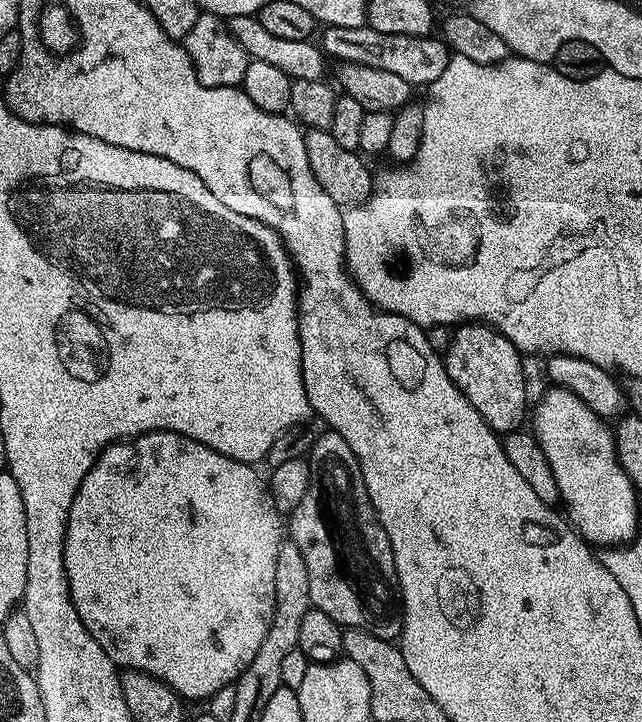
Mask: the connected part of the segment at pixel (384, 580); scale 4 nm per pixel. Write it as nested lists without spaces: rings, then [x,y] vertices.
[[[342,442],[316,444],[312,448],[310,463],[312,481],[302,502],[290,514],[286,524],[287,535],[302,550],[306,570],[310,570],[310,598],[313,608],[330,614],[344,628],[361,628],[383,640],[395,641],[404,629],[404,599],[400,593],[398,570],[394,566],[394,550],[386,530],[366,494],[366,482],[354,458],[354,450]]]

